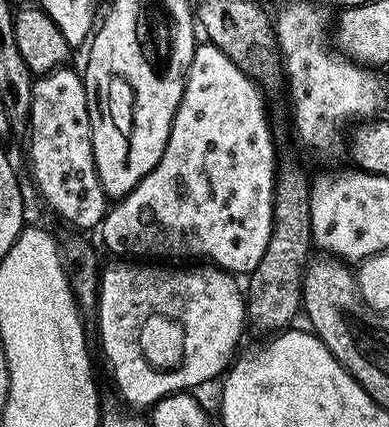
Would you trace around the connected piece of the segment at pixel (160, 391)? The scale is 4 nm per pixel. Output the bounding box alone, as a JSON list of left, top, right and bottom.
[94,262,246,410]

